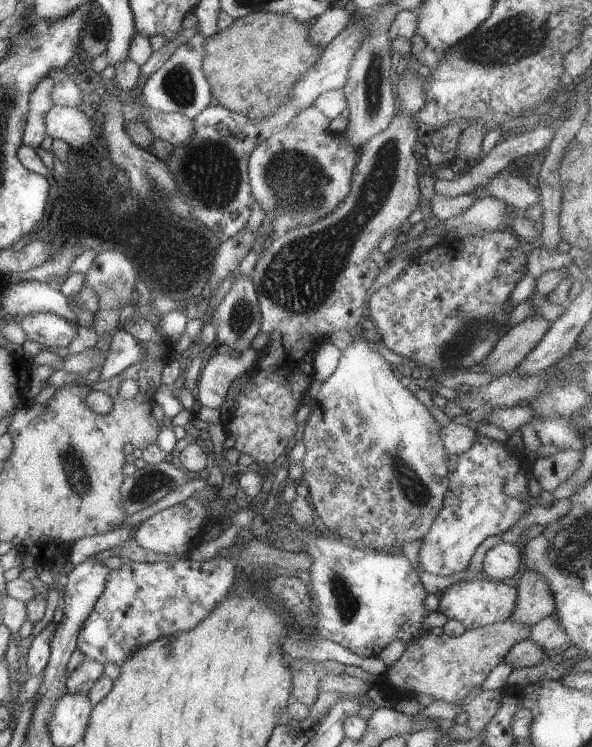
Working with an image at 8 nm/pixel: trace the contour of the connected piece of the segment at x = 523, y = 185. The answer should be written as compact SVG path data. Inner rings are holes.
M508 168L491 177L486 184L478 187L472 194L477 198L496 197L521 212L541 202L538 186L530 184L526 177L509 174Z

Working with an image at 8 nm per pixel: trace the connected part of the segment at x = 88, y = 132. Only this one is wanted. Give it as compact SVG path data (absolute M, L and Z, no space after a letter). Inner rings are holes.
M54 105L45 119L46 134L53 139L60 138L74 149L83 149L91 143L93 122L81 109Z

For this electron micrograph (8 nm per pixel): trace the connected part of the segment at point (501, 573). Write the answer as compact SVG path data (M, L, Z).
M502 540L499 544L487 550L484 556L482 575L495 581L514 578L522 564L522 552L516 543Z

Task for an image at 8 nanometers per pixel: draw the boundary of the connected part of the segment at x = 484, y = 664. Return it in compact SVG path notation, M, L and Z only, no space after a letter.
M508 619L501 623L466 630L461 635L441 636L425 631L407 643L402 656L384 672L384 681L374 692L380 703L392 707L400 700L410 700L420 694L434 696L447 703L465 700L480 686L498 664L505 660L508 651L531 635L531 626Z

